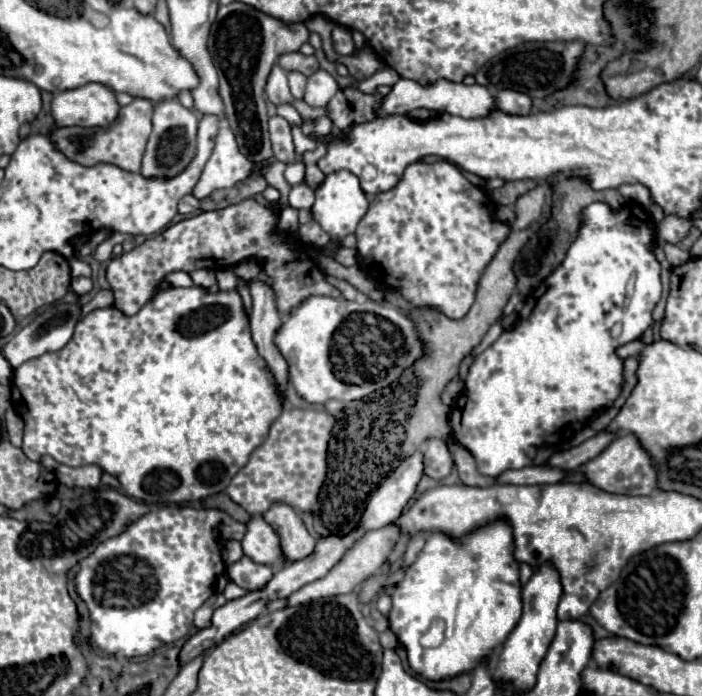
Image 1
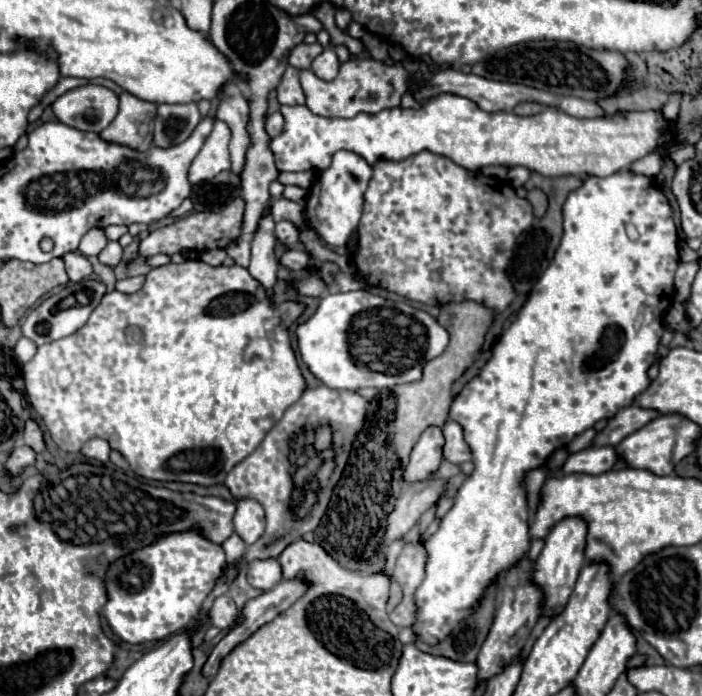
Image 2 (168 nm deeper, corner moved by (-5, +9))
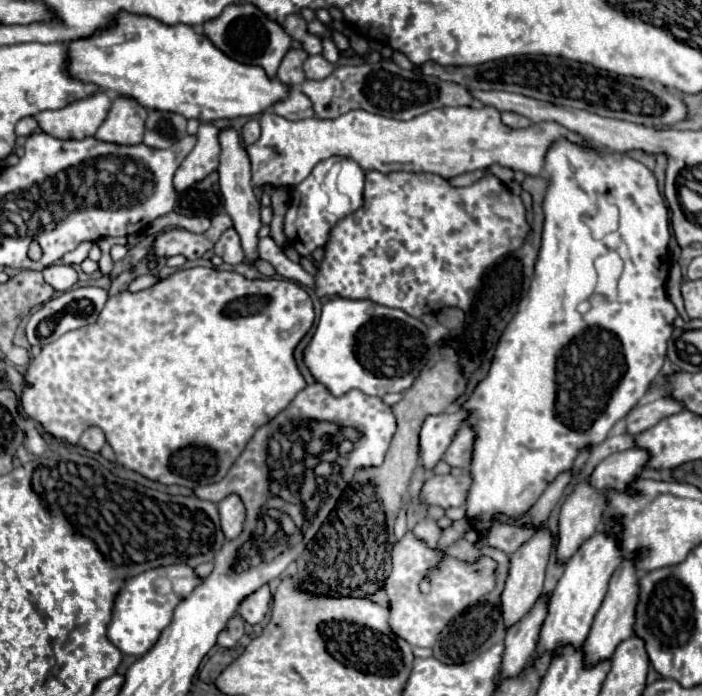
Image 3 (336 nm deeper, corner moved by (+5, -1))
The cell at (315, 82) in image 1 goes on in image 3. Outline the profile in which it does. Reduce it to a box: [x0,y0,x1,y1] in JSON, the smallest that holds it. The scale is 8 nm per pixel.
[304,55,334,79]

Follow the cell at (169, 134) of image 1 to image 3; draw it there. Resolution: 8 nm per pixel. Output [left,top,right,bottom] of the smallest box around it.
[144,111,186,149]

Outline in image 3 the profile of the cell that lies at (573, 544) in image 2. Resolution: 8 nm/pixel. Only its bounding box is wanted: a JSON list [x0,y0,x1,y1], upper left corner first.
[556,481,606,563]

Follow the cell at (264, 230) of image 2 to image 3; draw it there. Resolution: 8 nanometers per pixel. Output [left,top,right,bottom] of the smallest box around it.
[218,127,262,265]

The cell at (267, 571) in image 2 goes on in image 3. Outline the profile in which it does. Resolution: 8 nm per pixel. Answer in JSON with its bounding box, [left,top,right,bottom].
[238,585,272,623]

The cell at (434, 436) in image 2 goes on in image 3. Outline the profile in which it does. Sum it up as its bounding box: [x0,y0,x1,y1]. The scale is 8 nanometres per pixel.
[420,409,466,469]

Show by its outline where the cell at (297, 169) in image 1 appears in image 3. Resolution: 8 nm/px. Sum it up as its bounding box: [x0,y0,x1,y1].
[248,107,590,187]

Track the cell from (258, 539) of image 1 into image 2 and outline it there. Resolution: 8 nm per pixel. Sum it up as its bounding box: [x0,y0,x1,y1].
[234,499,264,543]

